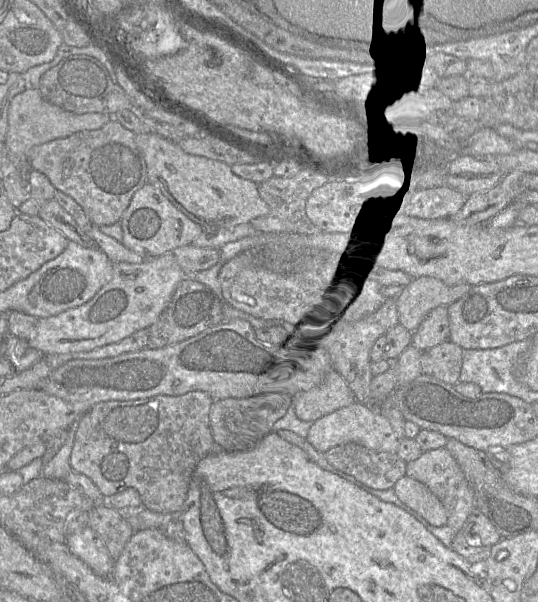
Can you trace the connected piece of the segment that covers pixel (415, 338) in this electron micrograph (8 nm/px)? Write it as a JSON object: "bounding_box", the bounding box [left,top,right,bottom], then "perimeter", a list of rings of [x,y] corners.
{"bounding_box":[411,306,450,351],"perimeter":[[[439,306],[431,310],[412,332],[411,345],[425,351],[449,340],[449,336],[450,321],[447,306]]]}

